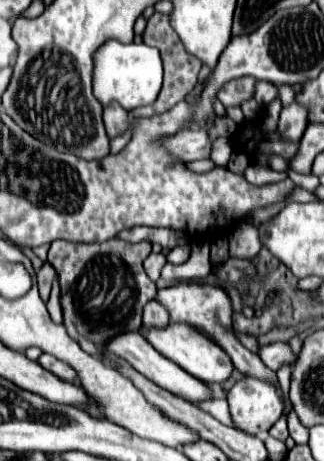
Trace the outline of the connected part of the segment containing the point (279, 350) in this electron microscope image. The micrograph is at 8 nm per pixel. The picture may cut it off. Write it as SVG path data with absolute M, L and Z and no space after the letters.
M270 343L260 349L260 359L272 369L278 371L284 365L294 365L298 355L292 351L288 343Z

